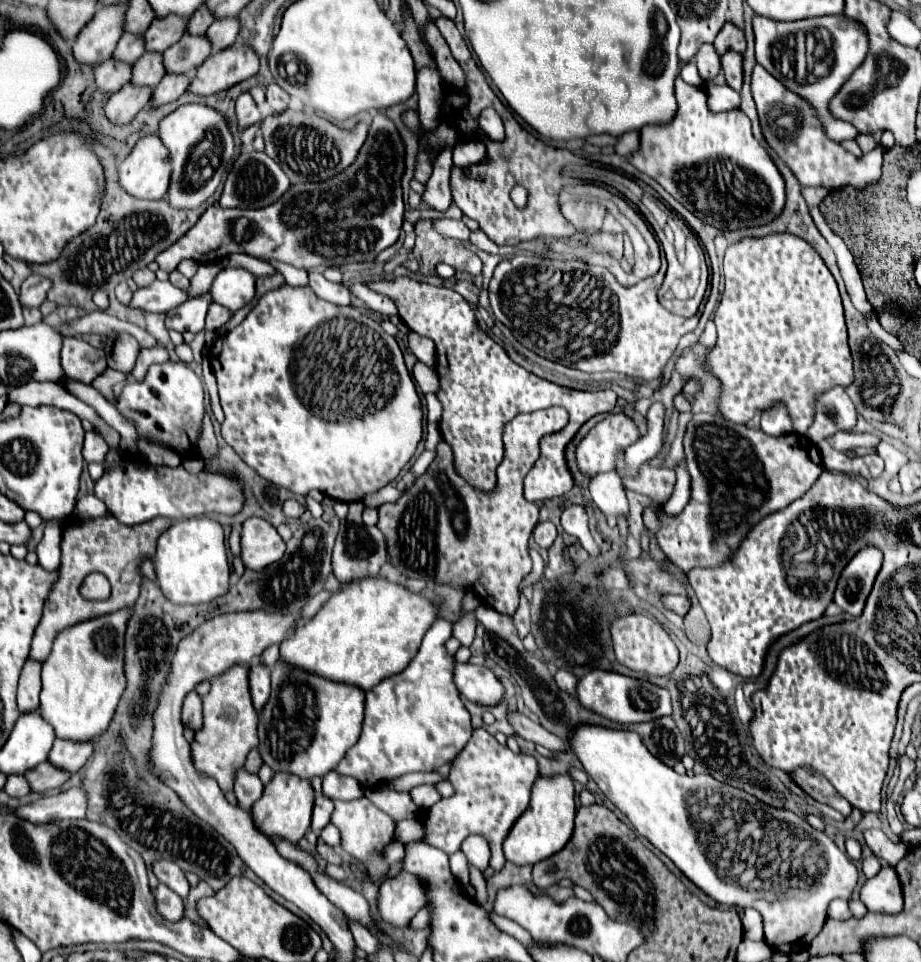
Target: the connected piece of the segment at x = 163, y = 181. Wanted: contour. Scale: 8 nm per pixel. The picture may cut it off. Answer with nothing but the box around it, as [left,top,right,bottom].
[119,136,169,200]

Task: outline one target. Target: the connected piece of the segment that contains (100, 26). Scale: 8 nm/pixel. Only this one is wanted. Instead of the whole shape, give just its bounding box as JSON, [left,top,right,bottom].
[73,6,123,66]

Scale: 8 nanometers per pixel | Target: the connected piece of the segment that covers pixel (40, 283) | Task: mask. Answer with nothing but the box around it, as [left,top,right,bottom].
[21,276,51,308]

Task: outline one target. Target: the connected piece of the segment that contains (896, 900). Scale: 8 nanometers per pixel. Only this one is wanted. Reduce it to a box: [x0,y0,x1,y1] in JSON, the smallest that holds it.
[861,866,903,914]

